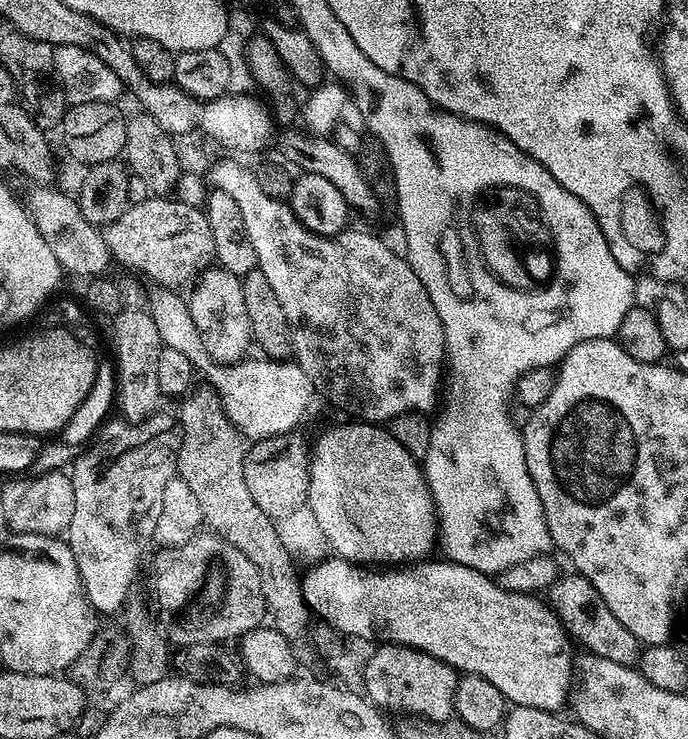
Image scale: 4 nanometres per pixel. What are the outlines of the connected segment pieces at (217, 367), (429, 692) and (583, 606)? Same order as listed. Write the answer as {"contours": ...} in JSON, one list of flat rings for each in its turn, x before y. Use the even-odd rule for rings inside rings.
{"contours":[[[152,284,148,288,146,310,154,320,161,345,180,351,190,360,195,371,206,375,205,381,222,398,227,417,242,436,257,440,278,436,297,427,296,424,303,418,318,394,310,376,299,364,292,360,279,361,271,358,246,358,236,364,227,365,215,363,203,345,202,336,198,334,187,299,183,295,180,296,177,289,167,285]],[[384,642,377,647,374,658,366,662,362,688,367,699,381,710,398,708,402,714,423,716,425,720,443,722,453,719,456,711,454,690,457,679,456,669,446,662,416,648,408,648,405,644]],[[571,575,557,579,556,583,552,585,550,589,552,611,560,617,560,621,568,629,571,639,579,647,580,644,584,647,581,649,587,650,591,655,606,658,610,662,618,662,627,668,633,667,640,659,642,651,640,641,634,638,634,634,630,634,630,630,626,630,626,626,622,626,622,622,618,622,618,618,614,618,614,614,610,614,610,606,606,606,606,602,602,602,598,590,594,590,594,586,585,576]]]}

